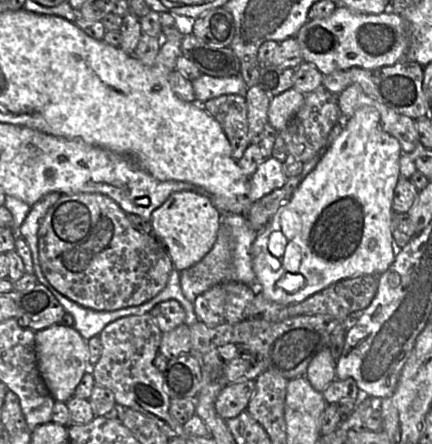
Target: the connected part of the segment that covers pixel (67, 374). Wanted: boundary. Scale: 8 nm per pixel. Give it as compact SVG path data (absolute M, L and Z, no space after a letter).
M53 325L35 332L35 349L39 373L56 401L68 401L84 374L92 374L87 340L73 327Z

